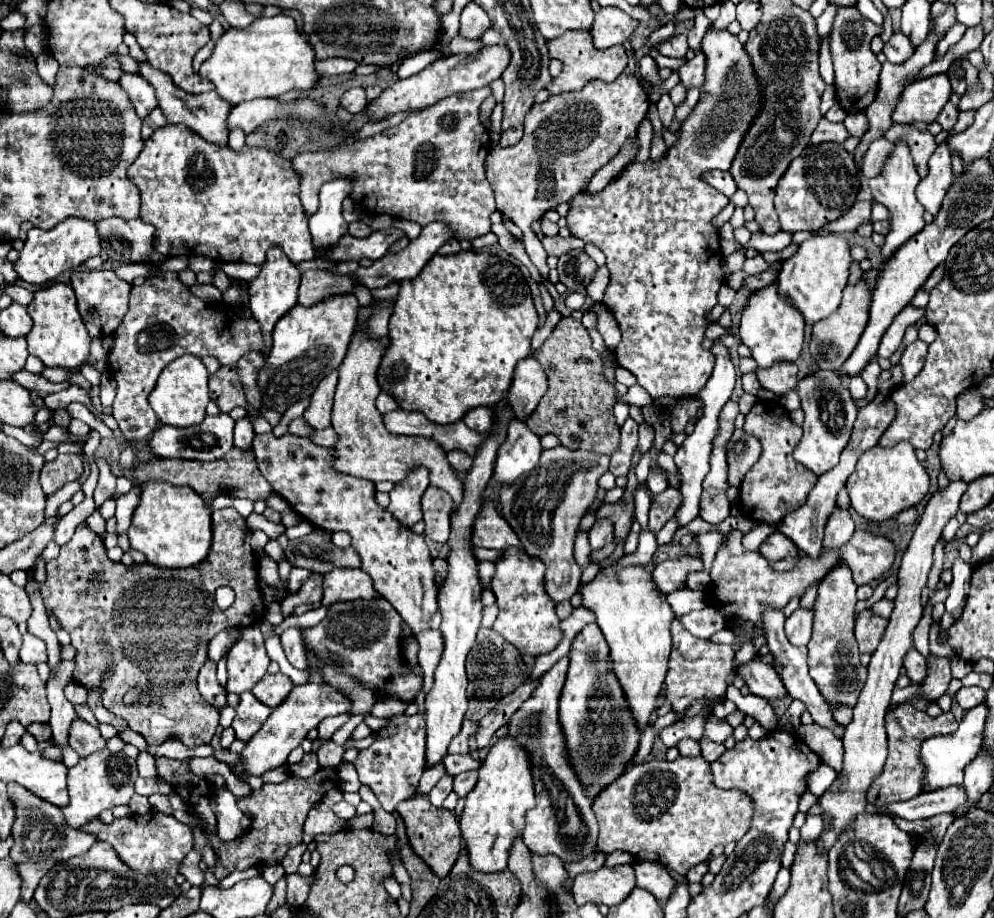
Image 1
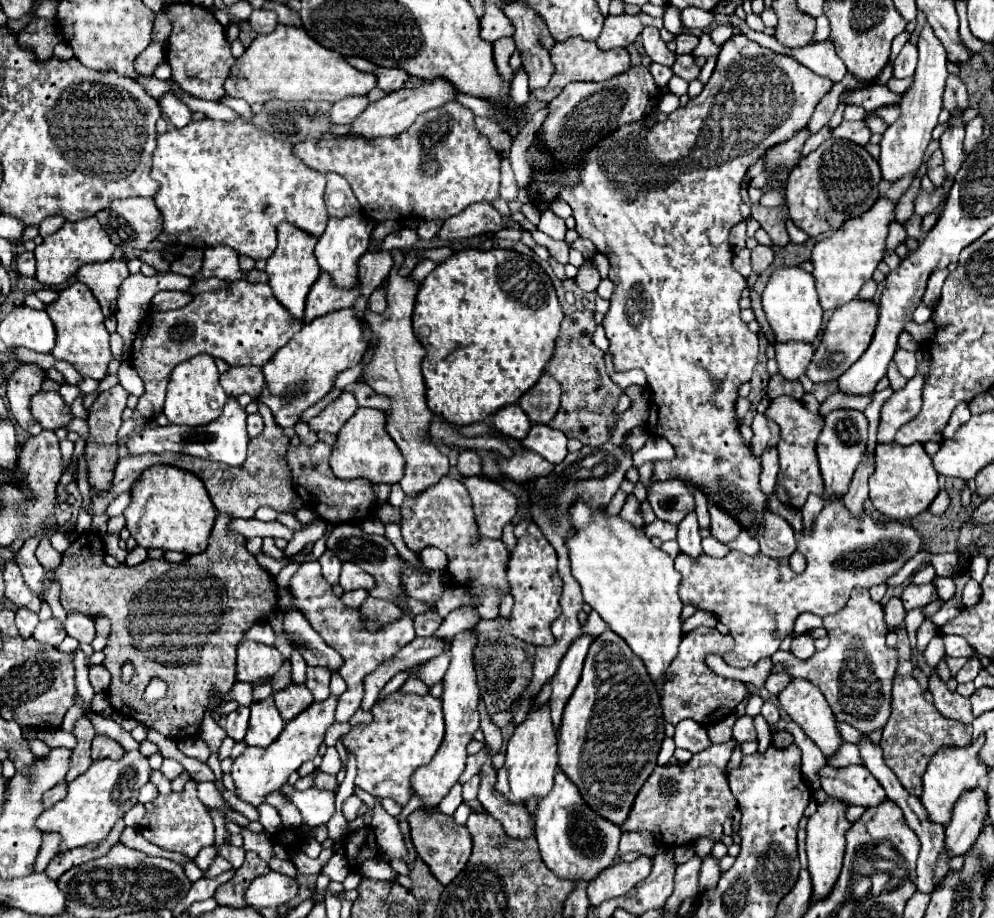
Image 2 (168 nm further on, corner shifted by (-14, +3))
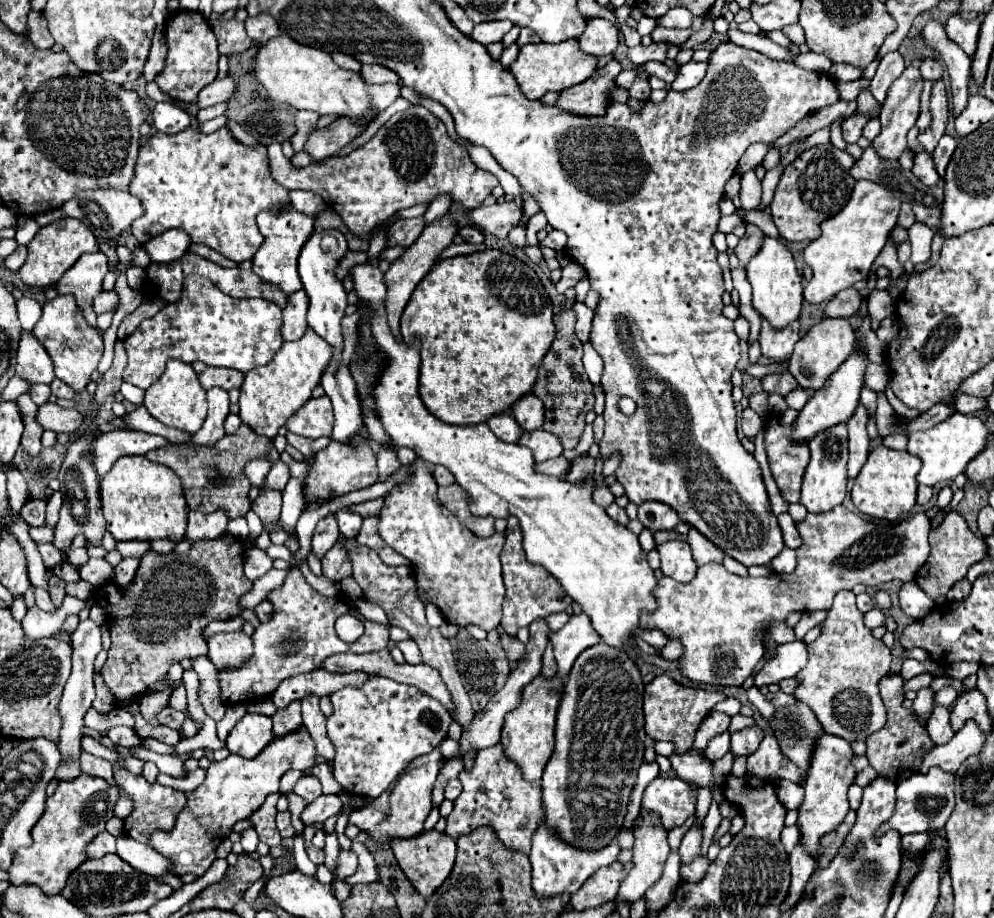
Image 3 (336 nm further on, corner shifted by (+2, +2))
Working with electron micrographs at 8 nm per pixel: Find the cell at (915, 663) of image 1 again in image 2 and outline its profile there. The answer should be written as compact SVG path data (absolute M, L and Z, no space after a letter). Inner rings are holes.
M938 674L930 676L928 682L930 682L930 692L934 696L934 706L944 718L958 720L962 724L972 724L974 716L972 716L972 708L970 708L968 698L964 698L956 692L950 692L948 686L938 678Z

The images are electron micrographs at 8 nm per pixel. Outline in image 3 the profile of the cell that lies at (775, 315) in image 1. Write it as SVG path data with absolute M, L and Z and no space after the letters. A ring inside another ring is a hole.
M766 237L762 249L752 257L746 271L752 285L752 305L774 329L784 329L798 321L802 309L802 277L796 271L792 253L782 245L782 241Z

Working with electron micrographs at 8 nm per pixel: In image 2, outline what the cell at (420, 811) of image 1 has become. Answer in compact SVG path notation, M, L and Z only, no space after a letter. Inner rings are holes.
M418 808L408 816L408 824L410 824L410 838L418 856L428 864L432 876L436 876L436 880L442 886L450 884L470 858L472 838L466 832L466 828L458 826L452 816L444 816L440 812L424 812L422 808Z

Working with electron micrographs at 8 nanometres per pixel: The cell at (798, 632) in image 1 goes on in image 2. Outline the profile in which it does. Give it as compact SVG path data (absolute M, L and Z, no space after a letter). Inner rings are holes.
M816 628L816 630L808 630L806 634L800 634L792 640L792 646L790 646L790 652L798 658L798 660L808 660L816 654L816 646L814 646L814 640L816 638L822 638L826 634L824 628Z

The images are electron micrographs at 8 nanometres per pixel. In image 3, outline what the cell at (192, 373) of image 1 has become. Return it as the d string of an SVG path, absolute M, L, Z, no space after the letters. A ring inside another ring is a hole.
M172 359L166 365L164 375L146 391L144 397L144 405L148 409L148 413L152 417L156 417L158 421L162 421L168 427L176 427L180 431L186 433L196 433L206 417L206 391L202 389L202 385L198 383L198 375L192 369L192 365L180 361L180 359Z

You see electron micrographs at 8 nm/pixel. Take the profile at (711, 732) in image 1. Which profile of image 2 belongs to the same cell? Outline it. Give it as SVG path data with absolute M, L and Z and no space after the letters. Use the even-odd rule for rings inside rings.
M742 716L742 718L738 718L736 724L734 724L734 732L732 732L732 736L734 736L740 744L742 744L742 742L754 742L754 740L758 740L752 718L750 718L750 716Z

